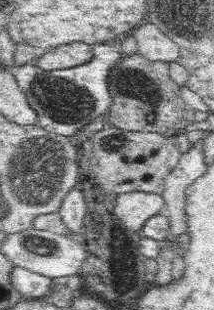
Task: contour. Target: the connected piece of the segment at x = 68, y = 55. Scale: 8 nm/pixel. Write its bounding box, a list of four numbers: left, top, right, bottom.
[35,43,93,70]

